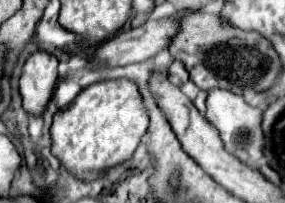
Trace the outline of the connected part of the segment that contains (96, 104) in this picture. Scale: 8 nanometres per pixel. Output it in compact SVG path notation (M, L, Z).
M100 81L80 91L70 107L54 115L50 137L52 155L78 181L92 183L108 169L128 161L148 129L140 93L132 81Z

